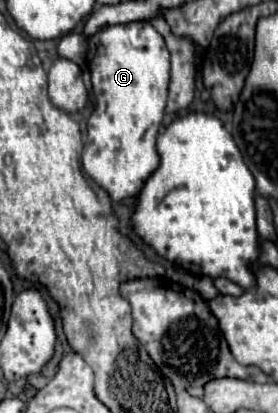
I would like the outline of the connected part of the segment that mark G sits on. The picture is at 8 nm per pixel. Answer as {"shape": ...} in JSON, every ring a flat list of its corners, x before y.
{"shape":[[147,21,111,25,89,37,89,69,97,107,89,117,83,169,113,201,133,205,143,183,159,167,155,139,163,121,169,85,169,51]]}

